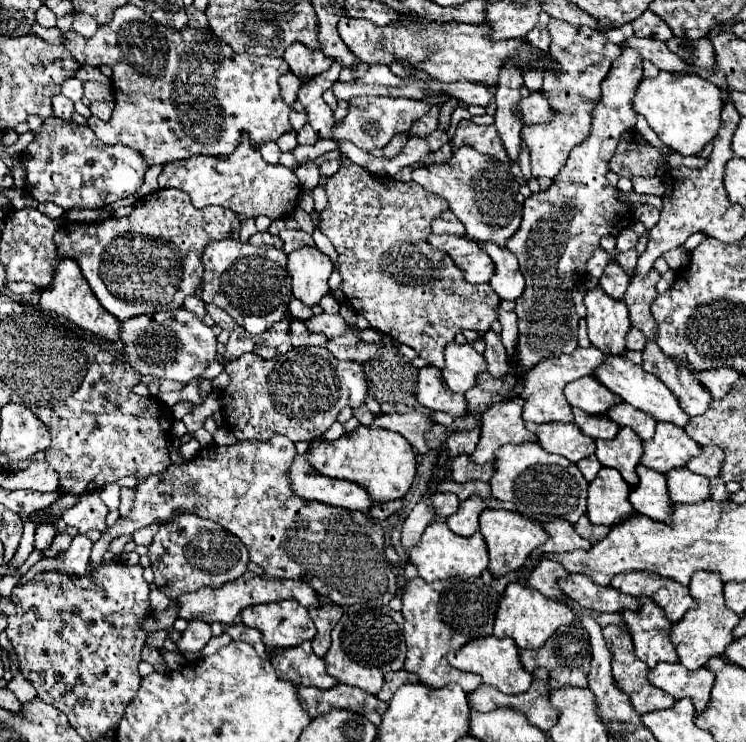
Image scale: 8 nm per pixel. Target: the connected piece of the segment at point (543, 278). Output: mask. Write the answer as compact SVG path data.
M624 47L602 81L602 97L592 113L590 137L570 153L566 165L544 193L540 191L524 201L522 227L506 243L518 257L526 279L524 293L516 299L514 309L518 315L518 343L510 361L520 367L518 375L532 369L540 359L572 353L578 347L580 317L574 311L572 289L586 275L586 261L600 247L600 239L604 235L618 237L632 223L630 207L622 203L618 189L608 183L606 173L610 171L608 161L616 151L618 139L636 125L632 97L640 79L642 57L634 49Z

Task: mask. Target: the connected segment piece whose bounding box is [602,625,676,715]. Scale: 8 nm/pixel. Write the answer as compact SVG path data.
M608 625L608 627L602 629L602 633L604 633L606 645L608 645L610 653L612 653L612 677L614 677L614 683L618 685L620 691L624 691L630 697L630 701L634 705L634 711L638 715L644 715L644 713L654 711L654 709L668 709L668 707L672 707L676 699L648 683L648 679L646 679L648 667L646 667L644 661L640 661L634 655L634 645L632 645L632 637L630 637L628 629L622 627L622 625Z

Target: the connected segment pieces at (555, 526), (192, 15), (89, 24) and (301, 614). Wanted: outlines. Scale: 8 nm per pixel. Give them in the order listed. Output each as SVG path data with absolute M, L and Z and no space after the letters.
M566 521L546 523L544 525L544 531L550 535L550 539L544 545L540 545L538 549L534 549L532 555L530 555L530 559L538 559L544 553L566 553L566 551L574 551L574 549L586 551L586 549L592 547L590 541L582 539L574 531L572 523L566 523Z
M194 5L186 7L186 15L188 15L188 25L194 27L194 29L206 29L208 27L208 19L206 19L206 13L196 9Z
M78 13L76 19L74 19L74 23L72 23L72 29L78 31L78 33L82 33L84 37L92 37L96 33L98 25L96 25L96 21L88 13Z
M296 601L252 605L246 607L240 617L244 625L250 625L262 633L262 643L266 647L274 649L296 647L316 635L316 627L306 607Z

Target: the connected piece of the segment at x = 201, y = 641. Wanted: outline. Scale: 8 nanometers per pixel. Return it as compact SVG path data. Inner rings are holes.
M194 619L188 623L186 631L182 633L182 639L176 643L180 651L200 651L212 637L210 625L202 623L200 619Z

